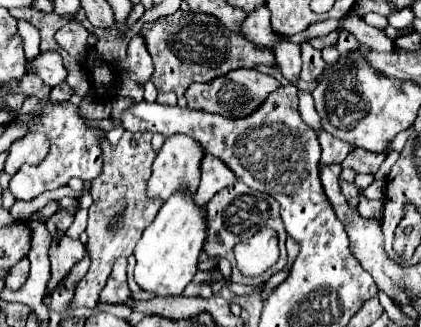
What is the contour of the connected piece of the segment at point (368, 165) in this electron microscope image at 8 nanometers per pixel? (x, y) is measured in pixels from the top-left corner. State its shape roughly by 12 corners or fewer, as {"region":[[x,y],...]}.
{"region":[[355,148],[341,166],[355,172],[377,172],[387,152]]}

